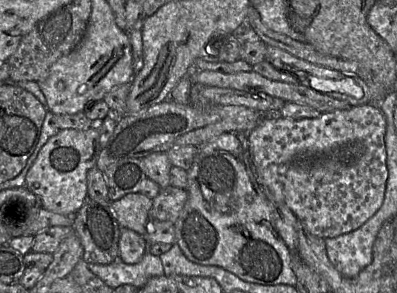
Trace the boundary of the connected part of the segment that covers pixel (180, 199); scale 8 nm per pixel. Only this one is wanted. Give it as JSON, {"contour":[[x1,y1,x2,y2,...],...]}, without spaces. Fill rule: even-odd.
{"contour":[[168,186,152,199,150,218,175,223,188,199,185,189]]}

